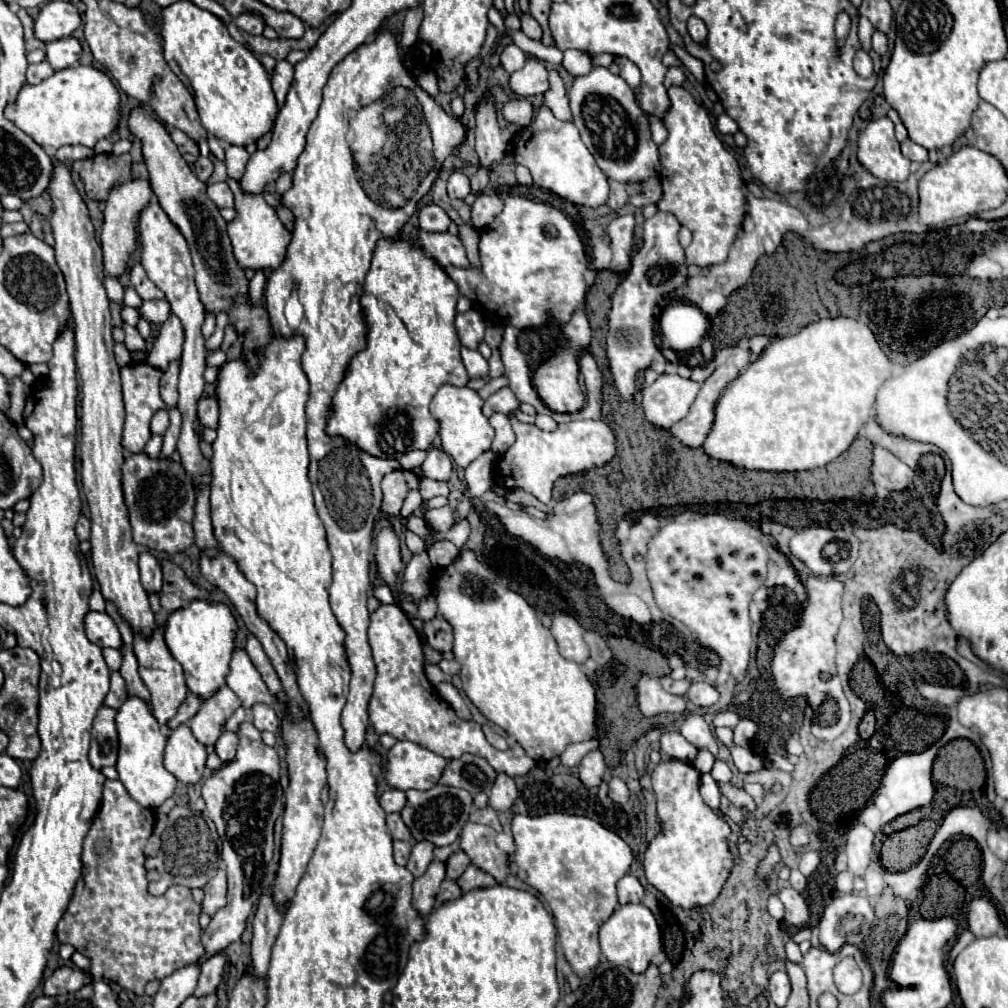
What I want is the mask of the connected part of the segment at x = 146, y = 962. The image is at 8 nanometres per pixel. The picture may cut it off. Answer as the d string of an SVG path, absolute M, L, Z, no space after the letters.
M120 780L104 782L104 796L100 810L90 826L90 832L84 838L84 854L82 854L82 878L76 884L74 896L58 922L56 936L62 944L74 946L80 954L90 958L90 976L94 980L110 980L118 986L132 990L138 996L144 996L144 986L150 980L164 980L176 968L186 964L194 964L204 948L200 944L200 906L192 900L190 888L186 886L170 886L162 896L148 894L148 880L144 872L144 844L154 830L156 812L134 802Z

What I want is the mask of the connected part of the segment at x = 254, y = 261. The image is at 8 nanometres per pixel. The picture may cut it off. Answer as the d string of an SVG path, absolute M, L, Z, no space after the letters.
M228 178L226 184L230 186L234 198L236 198L236 218L228 222L228 236L232 240L234 258L240 264L240 268L250 270L274 270L280 266L286 254L286 246L290 242L290 232L284 228L284 224L278 220L272 206L264 202L260 194L242 194L236 180Z

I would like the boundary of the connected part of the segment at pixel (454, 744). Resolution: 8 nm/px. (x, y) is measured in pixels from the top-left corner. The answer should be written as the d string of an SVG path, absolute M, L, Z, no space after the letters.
M380 604L380 608L370 614L368 640L376 664L376 682L368 716L378 734L392 734L398 740L418 742L448 760L470 752L486 758L496 772L504 772L508 776L522 776L534 768L536 762L528 758L518 744L506 752L496 750L486 740L480 724L474 720L460 720L450 704L440 698L436 688L424 676L424 654L418 632L412 628L406 612L398 604Z

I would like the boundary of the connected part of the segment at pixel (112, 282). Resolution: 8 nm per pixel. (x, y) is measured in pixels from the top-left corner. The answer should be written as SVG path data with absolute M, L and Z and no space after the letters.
M108 276L108 278L104 280L104 286L106 286L106 292L108 292L108 298L110 298L112 302L118 302L118 304L122 304L122 294L124 294L124 290L122 290L120 282L118 282L116 278Z

